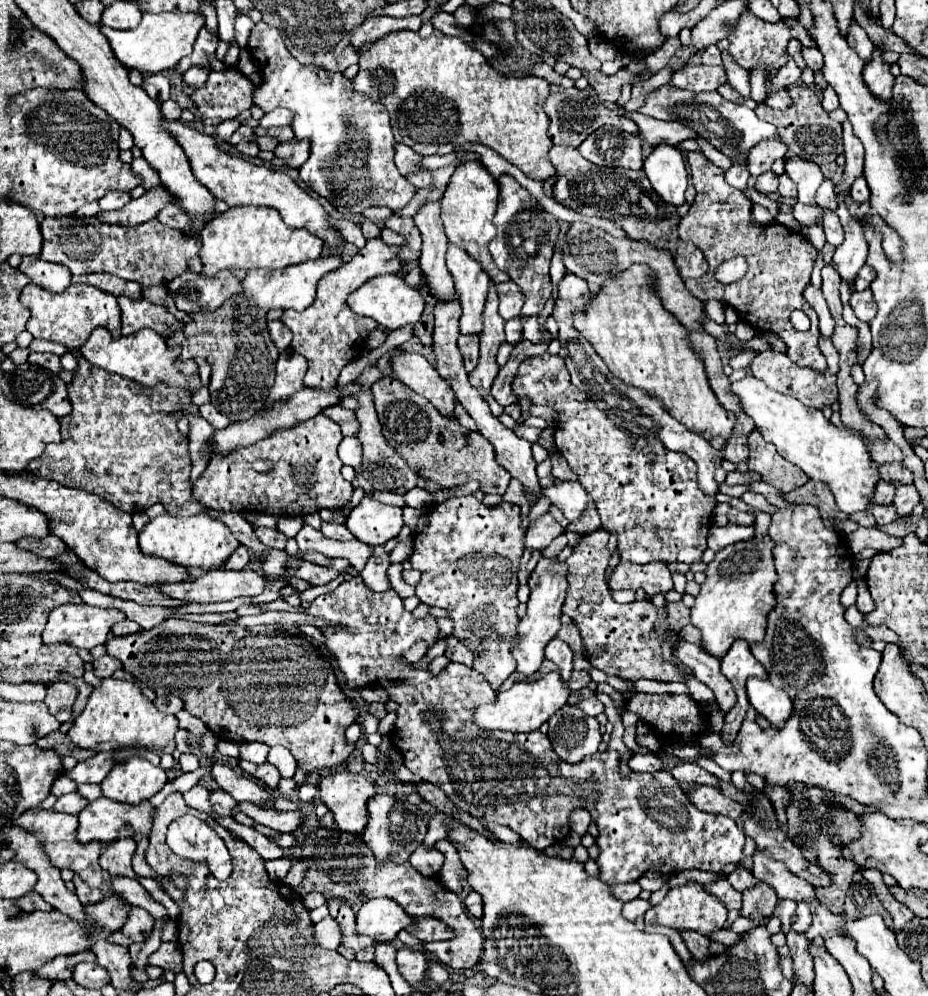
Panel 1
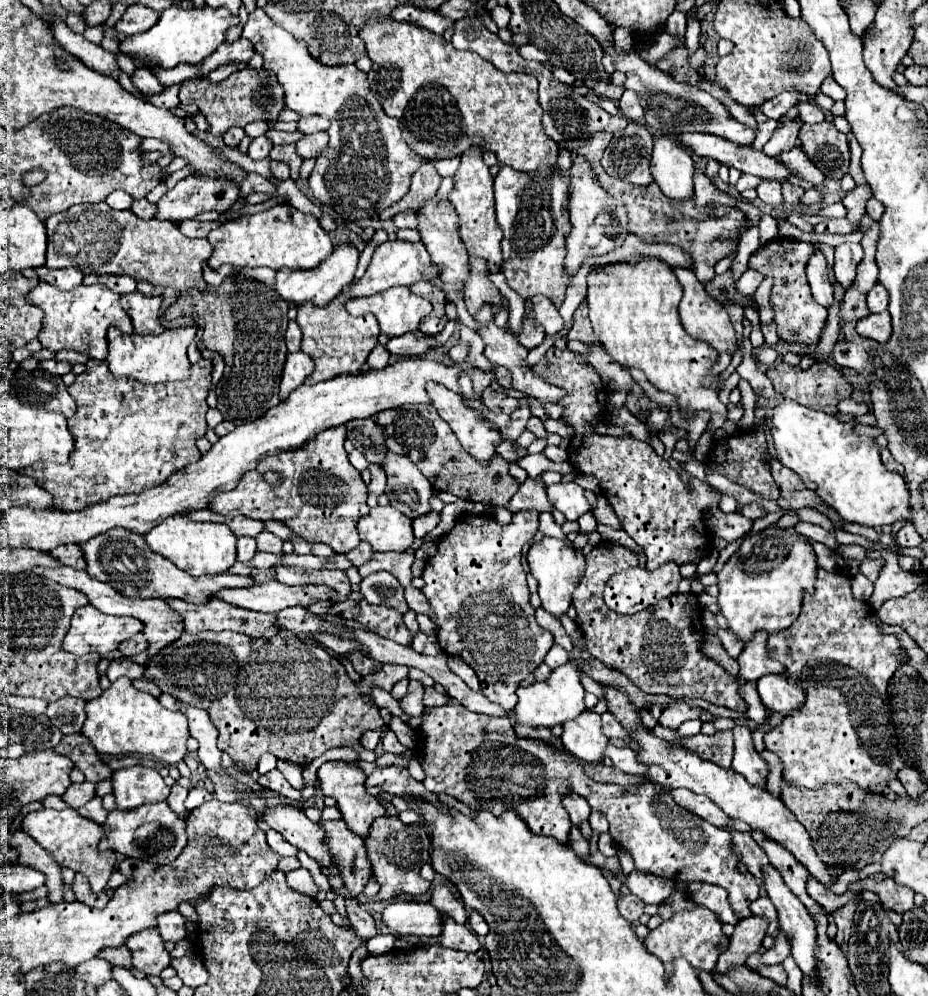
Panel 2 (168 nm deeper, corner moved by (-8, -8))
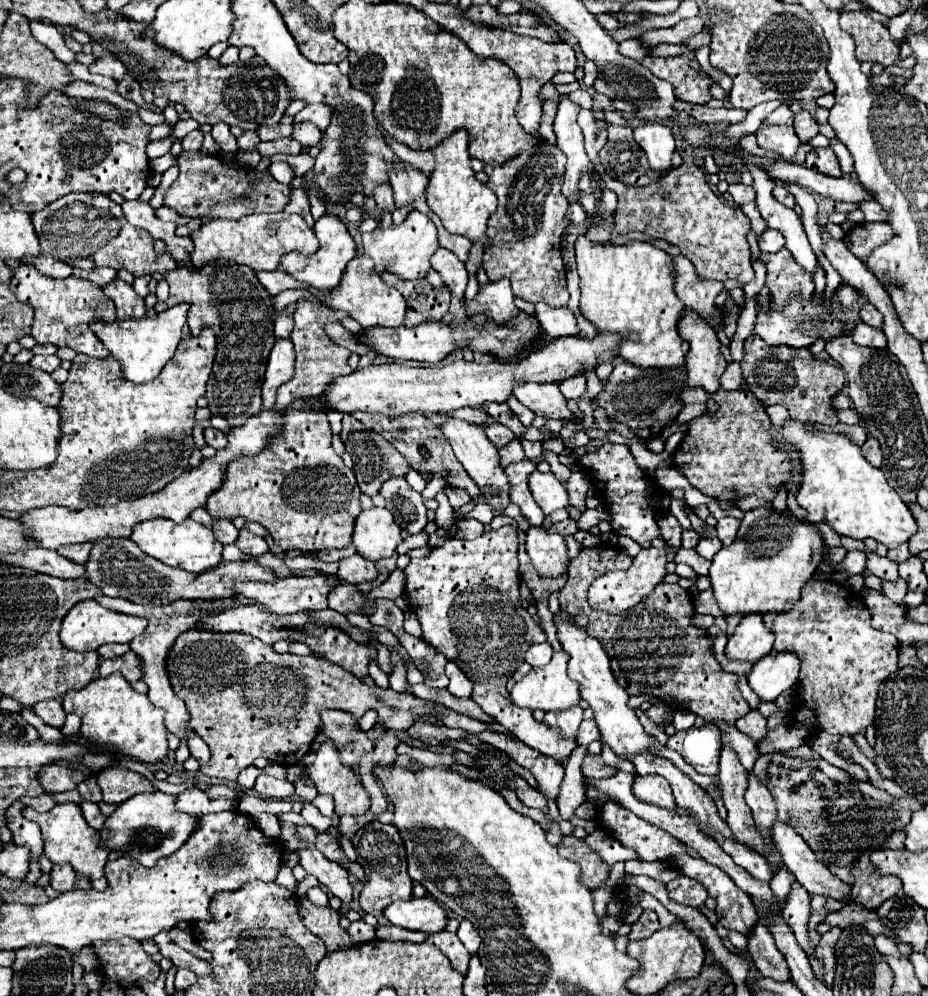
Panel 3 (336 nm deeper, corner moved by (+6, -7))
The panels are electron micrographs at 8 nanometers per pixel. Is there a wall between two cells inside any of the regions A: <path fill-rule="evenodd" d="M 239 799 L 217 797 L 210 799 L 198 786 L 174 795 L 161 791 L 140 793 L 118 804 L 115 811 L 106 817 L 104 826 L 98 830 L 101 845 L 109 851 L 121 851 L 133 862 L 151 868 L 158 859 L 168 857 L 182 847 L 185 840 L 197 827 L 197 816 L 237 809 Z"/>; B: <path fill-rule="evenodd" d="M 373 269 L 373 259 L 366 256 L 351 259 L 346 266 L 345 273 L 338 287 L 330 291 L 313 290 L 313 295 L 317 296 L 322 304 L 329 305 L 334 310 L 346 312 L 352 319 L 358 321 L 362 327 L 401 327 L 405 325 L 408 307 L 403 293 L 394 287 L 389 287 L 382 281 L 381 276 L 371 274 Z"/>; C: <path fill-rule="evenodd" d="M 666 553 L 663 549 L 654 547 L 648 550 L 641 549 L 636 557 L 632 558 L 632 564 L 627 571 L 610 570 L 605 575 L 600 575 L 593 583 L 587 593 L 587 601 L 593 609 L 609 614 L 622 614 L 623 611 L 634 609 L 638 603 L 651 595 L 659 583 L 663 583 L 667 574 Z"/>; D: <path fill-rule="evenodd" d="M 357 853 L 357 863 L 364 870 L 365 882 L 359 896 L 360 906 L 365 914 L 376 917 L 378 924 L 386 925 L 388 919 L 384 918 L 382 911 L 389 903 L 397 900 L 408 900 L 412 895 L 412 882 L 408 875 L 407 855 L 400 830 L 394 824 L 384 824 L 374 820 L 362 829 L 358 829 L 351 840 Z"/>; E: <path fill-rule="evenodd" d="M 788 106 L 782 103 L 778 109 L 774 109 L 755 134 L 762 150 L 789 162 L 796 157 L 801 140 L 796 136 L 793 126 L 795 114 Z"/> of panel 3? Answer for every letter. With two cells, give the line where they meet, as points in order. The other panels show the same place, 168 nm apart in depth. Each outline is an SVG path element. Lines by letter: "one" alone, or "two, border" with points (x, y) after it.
A: two, border (175, 797), (174, 807), (177, 810), (196, 816)
B: one
C: one
D: one
E: two, border (763, 124), (766, 126), (792, 126)

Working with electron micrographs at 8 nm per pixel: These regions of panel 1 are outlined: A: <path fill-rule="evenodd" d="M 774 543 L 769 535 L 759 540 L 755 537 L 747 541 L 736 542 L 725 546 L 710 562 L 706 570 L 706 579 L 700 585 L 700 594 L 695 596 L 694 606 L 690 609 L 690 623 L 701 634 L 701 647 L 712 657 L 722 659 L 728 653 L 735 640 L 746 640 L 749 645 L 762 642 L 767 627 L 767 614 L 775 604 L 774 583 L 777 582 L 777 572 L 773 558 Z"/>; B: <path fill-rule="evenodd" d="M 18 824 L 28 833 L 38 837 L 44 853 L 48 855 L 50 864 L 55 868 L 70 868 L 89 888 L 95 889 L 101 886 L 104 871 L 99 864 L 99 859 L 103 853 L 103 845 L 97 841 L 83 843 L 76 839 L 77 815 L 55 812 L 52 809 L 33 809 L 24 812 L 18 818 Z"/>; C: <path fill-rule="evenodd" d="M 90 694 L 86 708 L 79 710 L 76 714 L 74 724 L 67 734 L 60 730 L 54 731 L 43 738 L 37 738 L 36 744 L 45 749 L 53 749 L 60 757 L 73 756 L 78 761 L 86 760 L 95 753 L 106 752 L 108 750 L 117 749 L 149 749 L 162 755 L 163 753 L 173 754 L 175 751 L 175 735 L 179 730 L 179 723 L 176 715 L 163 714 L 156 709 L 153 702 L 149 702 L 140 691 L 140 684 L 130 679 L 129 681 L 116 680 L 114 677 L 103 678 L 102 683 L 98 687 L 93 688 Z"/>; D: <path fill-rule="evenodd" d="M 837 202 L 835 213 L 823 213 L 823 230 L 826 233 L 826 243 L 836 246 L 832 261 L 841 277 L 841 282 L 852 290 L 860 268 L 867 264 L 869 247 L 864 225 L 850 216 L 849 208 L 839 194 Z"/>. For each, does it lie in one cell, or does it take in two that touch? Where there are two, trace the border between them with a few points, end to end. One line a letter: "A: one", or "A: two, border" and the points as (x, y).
A: one
B: one
C: two, border (67, 734), (73, 743), (95, 752)
D: two, border (836, 213), (844, 233), (844, 239), (836, 247)

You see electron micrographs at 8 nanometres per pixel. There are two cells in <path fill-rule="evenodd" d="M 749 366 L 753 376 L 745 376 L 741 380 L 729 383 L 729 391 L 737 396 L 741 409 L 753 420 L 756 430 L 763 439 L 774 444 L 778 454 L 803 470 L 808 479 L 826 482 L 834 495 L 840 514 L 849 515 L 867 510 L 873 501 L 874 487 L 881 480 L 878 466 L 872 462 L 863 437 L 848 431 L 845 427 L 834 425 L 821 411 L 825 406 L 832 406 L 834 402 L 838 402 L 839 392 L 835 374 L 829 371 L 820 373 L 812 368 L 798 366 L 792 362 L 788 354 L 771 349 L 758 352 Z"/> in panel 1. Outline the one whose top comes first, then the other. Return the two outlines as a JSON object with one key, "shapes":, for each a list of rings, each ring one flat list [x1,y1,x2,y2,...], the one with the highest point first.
{"shapes":[[[771,349,758,352,749,366,752,375,764,381,768,388,792,396,808,407,821,411,825,406,832,406,834,402,838,402,839,392,835,374,831,374,829,371,820,373,812,370,812,368,798,366,798,364,792,362,788,354,775,352]],[[754,375,745,376,741,380,729,383,729,391,737,396,743,412,753,420,756,430,763,436,763,439,774,444,778,454,803,470,808,479,819,480,828,484,840,514,849,515,867,510,870,502,873,501,874,487,881,479,877,469,878,466,872,462,867,445,863,442,863,437,848,431,845,427,834,425,831,420,825,418,822,411,808,407,802,404,800,400,792,398,792,396,768,388,764,381,755,378]]]}

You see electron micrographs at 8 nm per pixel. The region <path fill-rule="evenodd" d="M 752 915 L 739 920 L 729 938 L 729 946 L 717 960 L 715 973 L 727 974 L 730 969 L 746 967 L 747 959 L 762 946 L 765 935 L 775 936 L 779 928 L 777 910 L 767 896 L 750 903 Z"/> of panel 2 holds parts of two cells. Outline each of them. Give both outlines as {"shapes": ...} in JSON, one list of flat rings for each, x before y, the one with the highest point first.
{"shapes":[[[759,896,755,902,750,903,750,911,752,915,756,915,768,922,766,935,775,936,779,928,779,919,777,910,767,896]],[[751,915,739,920,729,938,729,946,717,960,715,973,727,974,730,969,746,967,747,959,762,946,768,922,765,918]]]}

